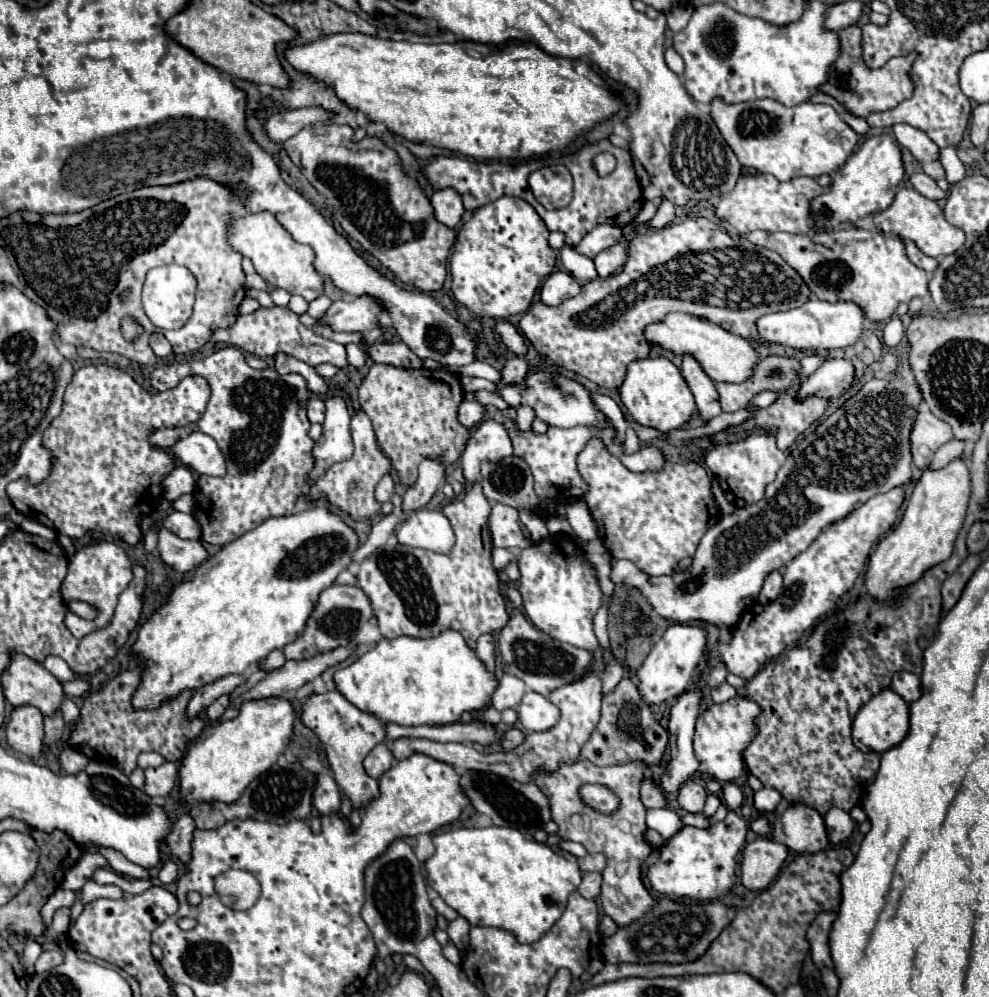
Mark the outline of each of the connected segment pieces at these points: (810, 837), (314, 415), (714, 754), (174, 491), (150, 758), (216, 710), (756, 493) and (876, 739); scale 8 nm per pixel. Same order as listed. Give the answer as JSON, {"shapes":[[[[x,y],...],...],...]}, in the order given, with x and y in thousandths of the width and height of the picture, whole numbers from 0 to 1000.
{"shapes":[[[[813,806],[799,808],[791,820],[783,824],[781,843],[803,855],[829,855],[839,847],[833,820]]],[[[311,399],[309,403],[309,413],[311,413],[311,421],[313,423],[328,423],[328,401],[326,399]]],[[[740,700],[734,706],[718,708],[710,718],[706,718],[706,748],[702,748],[702,756],[708,764],[708,774],[722,778],[728,784],[738,784],[752,778],[752,760],[750,752],[758,746],[764,736],[762,720],[768,716],[766,706],[756,700]]],[[[178,467],[166,479],[166,499],[176,504],[178,499],[182,499],[186,495],[192,495],[196,491],[196,485],[198,485],[198,481],[196,481],[192,469]]],[[[144,754],[140,758],[140,768],[142,770],[152,770],[152,768],[164,768],[168,764],[168,760],[164,756],[158,754]]],[[[226,696],[226,698],[222,698],[218,704],[214,704],[210,710],[208,710],[208,718],[214,722],[214,724],[218,724],[224,716],[226,716],[226,712],[229,712],[229,708],[233,706],[233,702],[231,702],[231,698]]],[[[756,435],[752,441],[742,445],[724,447],[712,459],[714,467],[722,477],[730,477],[736,487],[738,499],[750,506],[762,506],[772,499],[772,489],[785,479],[787,469],[795,463],[795,455],[785,449],[785,439],[781,435]]],[[[900,690],[890,692],[886,698],[882,698],[866,716],[863,726],[861,726],[861,740],[863,748],[872,754],[896,754],[908,744],[914,742],[918,736],[918,706]]]]}

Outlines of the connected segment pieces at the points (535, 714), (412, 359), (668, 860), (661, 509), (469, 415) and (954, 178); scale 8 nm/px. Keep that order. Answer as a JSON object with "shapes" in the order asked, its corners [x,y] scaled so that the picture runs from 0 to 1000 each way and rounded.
{"shapes":[[[[534,692],[526,704],[524,720],[526,720],[526,726],[530,732],[548,734],[548,732],[558,730],[564,724],[566,712],[548,696]]],[[[372,341],[372,355],[378,363],[402,367],[402,369],[425,369],[427,361],[413,351],[406,343],[374,343]]],[[[740,812],[730,824],[716,830],[692,828],[692,832],[681,837],[673,849],[669,849],[667,863],[657,869],[655,881],[659,891],[669,897],[700,903],[724,903],[734,899],[744,883],[744,859],[754,845],[754,832],[756,824]]],[[[597,441],[584,455],[584,471],[595,483],[595,495],[590,497],[603,525],[605,539],[613,546],[617,556],[625,560],[641,562],[657,578],[679,577],[692,556],[702,558],[708,540],[719,527],[725,525],[729,515],[718,491],[718,477],[706,463],[679,465],[673,463],[667,473],[637,473],[631,465],[615,455],[607,441]]],[[[467,401],[463,407],[463,421],[467,427],[471,429],[479,429],[483,423],[487,423],[489,419],[489,407],[483,403],[473,403]]],[[[959,146],[950,150],[950,164],[954,166],[954,173],[957,173],[957,181],[961,185],[965,183],[971,183],[977,173],[975,173],[975,166],[968,156],[967,148],[964,146]]]]}

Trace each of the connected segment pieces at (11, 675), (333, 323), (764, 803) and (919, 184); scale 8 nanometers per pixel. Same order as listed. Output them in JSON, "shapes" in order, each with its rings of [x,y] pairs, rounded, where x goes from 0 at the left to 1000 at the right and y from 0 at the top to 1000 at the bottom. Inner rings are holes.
{"shapes":[[[[20,654],[10,658],[10,666],[2,676],[2,690],[12,708],[32,706],[40,710],[44,718],[59,712],[65,700],[63,686],[49,676],[42,666]]],[[[364,297],[356,303],[340,301],[332,309],[332,313],[324,319],[326,325],[334,327],[338,333],[374,333],[384,325],[386,307],[374,299]]],[[[770,790],[762,796],[762,808],[766,810],[768,816],[783,814],[783,810],[787,808],[789,802],[791,802],[791,796],[787,792],[781,792],[781,790]]],[[[924,173],[918,181],[922,183],[922,187],[924,187],[932,197],[936,197],[936,199],[940,199],[940,201],[950,201],[950,199],[954,199],[954,193],[946,187],[946,183],[944,183],[938,175],[934,175],[934,173]]]]}

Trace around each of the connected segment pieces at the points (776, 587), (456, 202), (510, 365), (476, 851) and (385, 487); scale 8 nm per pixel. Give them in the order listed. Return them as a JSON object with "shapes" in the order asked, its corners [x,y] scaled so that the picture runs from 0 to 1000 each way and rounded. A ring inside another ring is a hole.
{"shapes":[[[[783,572],[783,574],[779,574],[777,580],[772,582],[772,586],[766,598],[766,604],[772,606],[772,604],[783,602],[783,600],[787,598],[789,590],[791,590],[791,576],[789,576],[787,572]]],[[[457,189],[443,191],[437,195],[435,203],[437,203],[443,223],[451,225],[453,229],[459,229],[465,223],[467,215],[469,215],[469,207],[467,207],[467,199],[461,191],[457,191]]],[[[518,357],[510,363],[510,369],[508,369],[506,375],[508,375],[508,379],[506,379],[506,383],[502,383],[504,391],[508,391],[514,385],[526,383],[534,375],[534,365],[532,365],[532,361],[528,361],[524,357]]],[[[465,830],[439,839],[441,855],[431,863],[433,887],[477,929],[508,931],[522,939],[526,947],[544,945],[570,915],[574,899],[586,889],[586,871],[579,858],[561,854],[552,846],[538,843],[518,830]]],[[[388,477],[386,483],[382,485],[382,491],[380,491],[380,499],[382,504],[390,504],[394,502],[398,495],[398,483],[396,483],[396,477]]]]}

